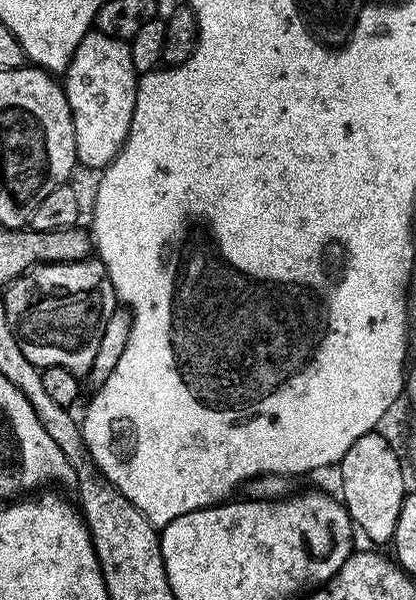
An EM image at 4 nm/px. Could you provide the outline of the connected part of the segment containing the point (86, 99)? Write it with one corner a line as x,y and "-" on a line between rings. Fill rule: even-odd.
97,28
91,29
74,50
65,70
64,89
74,117
77,161
91,166
95,172
101,171
123,150
131,133
140,82
136,77
130,47
121,38
104,34

